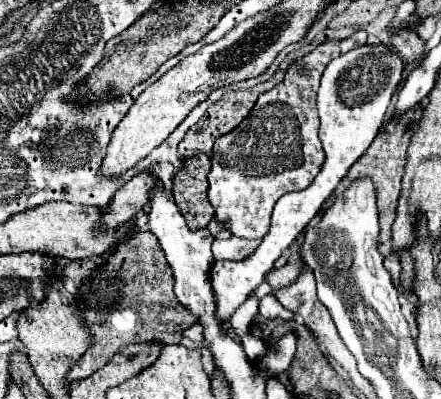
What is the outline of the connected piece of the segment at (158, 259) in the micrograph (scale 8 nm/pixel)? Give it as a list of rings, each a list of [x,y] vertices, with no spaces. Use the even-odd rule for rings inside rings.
[[[135,232],[129,242],[115,246],[115,250],[103,258],[103,266],[95,268],[91,280],[79,288],[77,302],[85,316],[85,324],[95,336],[95,344],[91,344],[91,348],[83,354],[83,360],[71,368],[67,380],[75,382],[91,376],[91,372],[103,368],[123,344],[151,340],[179,344],[183,332],[195,324],[195,316],[179,304],[173,284],[173,272],[151,232]]]

